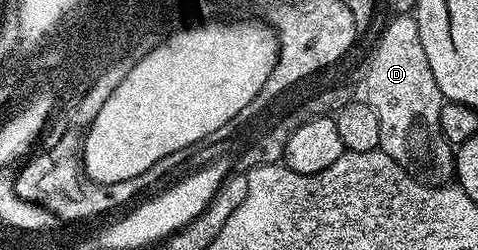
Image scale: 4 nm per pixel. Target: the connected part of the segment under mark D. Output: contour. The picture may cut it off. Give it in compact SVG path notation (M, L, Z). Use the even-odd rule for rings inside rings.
M418 21L394 23L375 56L371 68L370 92L365 101L379 118L379 148L400 165L417 183L441 187L455 178L455 148L440 129L440 109L444 102L436 77L428 65L424 45L420 41Z

